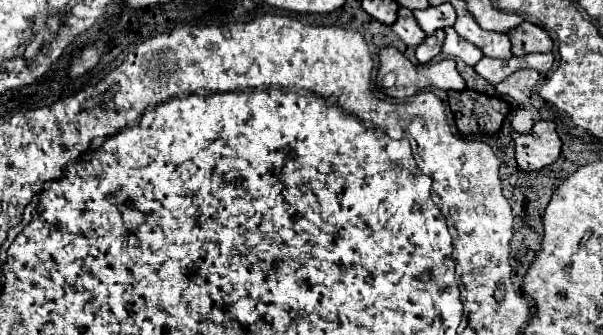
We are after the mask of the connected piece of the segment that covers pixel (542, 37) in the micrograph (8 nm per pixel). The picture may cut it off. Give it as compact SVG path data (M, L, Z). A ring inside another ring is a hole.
M522 22L520 26L506 32L512 42L512 54L524 56L530 52L550 52L552 40L548 32L532 22Z

